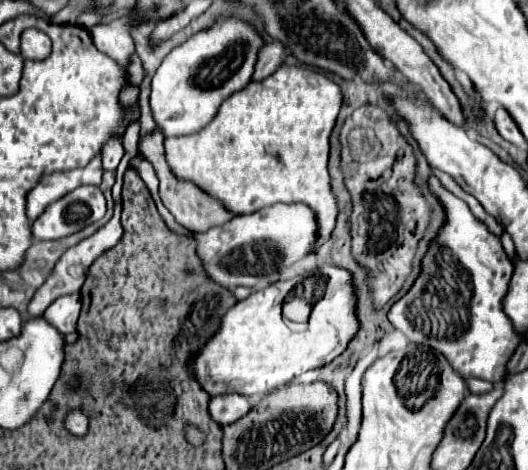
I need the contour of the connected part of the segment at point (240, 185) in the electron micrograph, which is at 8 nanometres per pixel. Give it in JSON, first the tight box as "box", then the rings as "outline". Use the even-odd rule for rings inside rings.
{"box":[165,65,341,253],"outline":[[[281,65],[273,75],[263,81],[249,83],[245,89],[227,97],[215,119],[195,135],[189,137],[169,137],[165,139],[165,159],[169,161],[171,173],[181,181],[193,181],[211,197],[217,197],[231,209],[233,215],[255,213],[261,207],[275,203],[305,203],[313,213],[317,213],[317,241],[311,253],[317,253],[323,243],[331,239],[337,203],[329,187],[329,133],[335,125],[337,113],[341,109],[341,89],[329,81],[323,73],[311,67],[287,67]]]}

